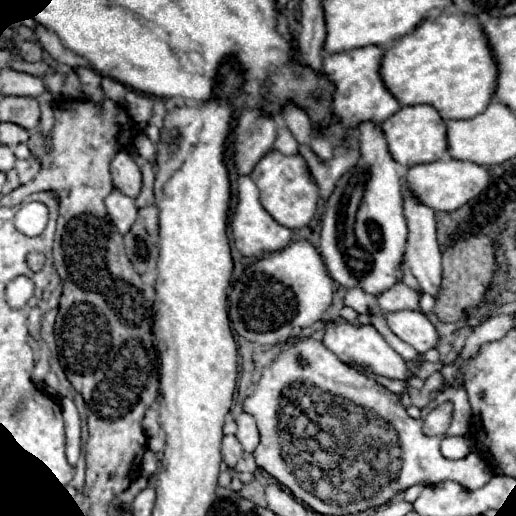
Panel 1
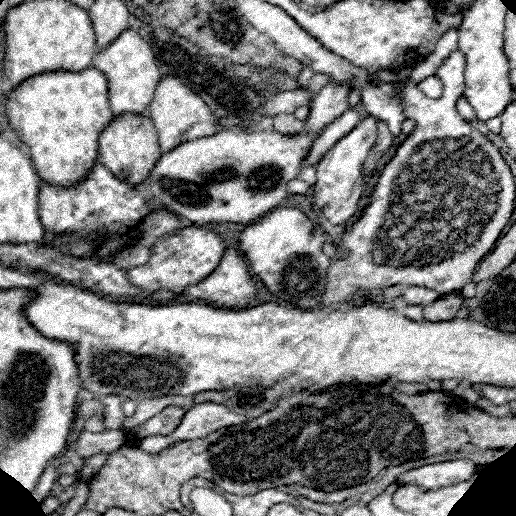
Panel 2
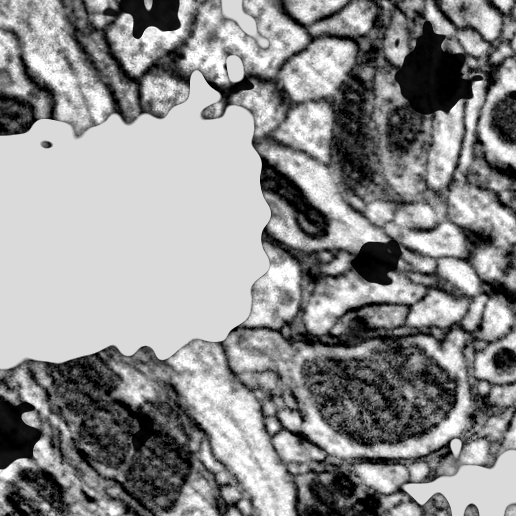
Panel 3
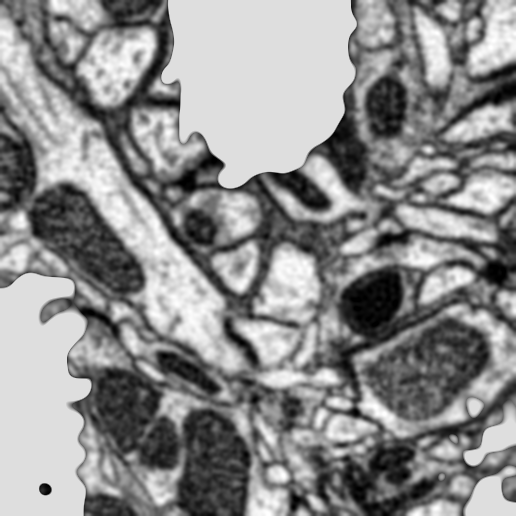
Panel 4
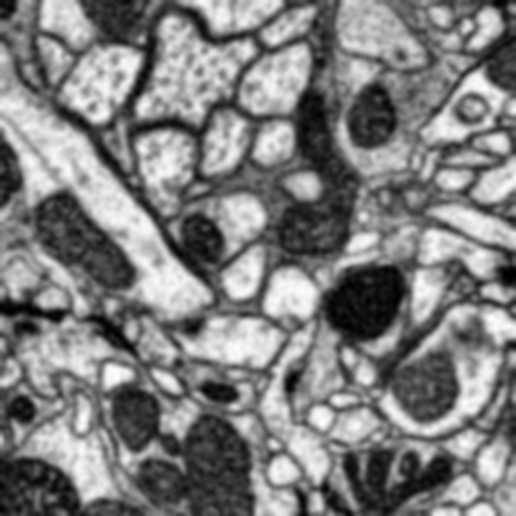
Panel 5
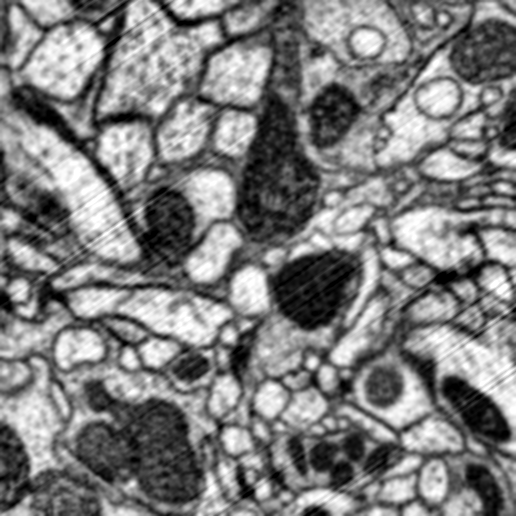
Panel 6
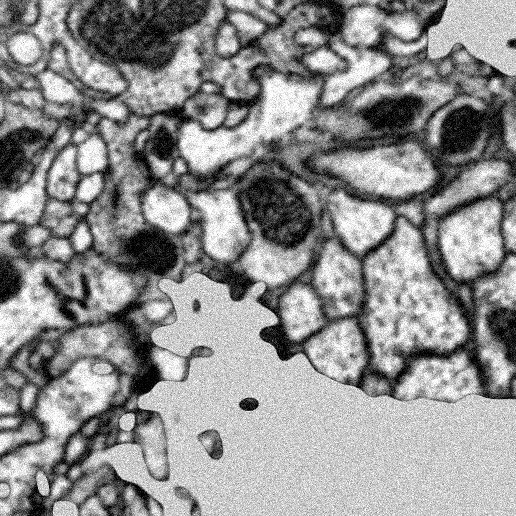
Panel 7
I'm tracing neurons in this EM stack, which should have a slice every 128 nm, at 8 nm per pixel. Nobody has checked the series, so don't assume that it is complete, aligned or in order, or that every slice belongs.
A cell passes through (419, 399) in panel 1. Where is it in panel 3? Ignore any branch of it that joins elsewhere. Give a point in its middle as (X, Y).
(384, 317)

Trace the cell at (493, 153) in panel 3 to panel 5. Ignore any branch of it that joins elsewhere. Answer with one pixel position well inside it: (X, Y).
(492, 25)

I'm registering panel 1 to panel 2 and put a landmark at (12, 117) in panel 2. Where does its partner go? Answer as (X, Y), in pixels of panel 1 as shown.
(430, 25)

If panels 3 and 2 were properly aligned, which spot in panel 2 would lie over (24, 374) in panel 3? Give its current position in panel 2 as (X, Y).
(239, 499)

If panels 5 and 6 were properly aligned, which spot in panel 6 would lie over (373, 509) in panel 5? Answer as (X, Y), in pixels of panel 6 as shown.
(321, 490)

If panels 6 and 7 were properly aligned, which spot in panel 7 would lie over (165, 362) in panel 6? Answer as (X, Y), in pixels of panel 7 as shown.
(192, 112)

